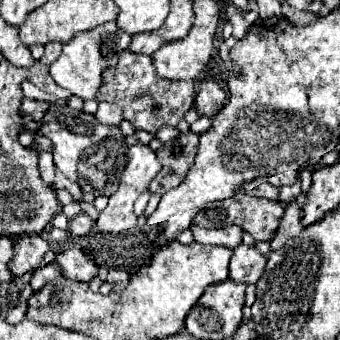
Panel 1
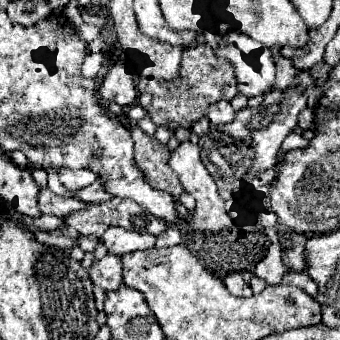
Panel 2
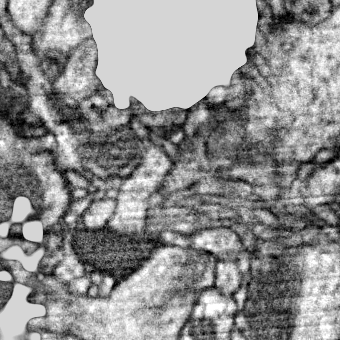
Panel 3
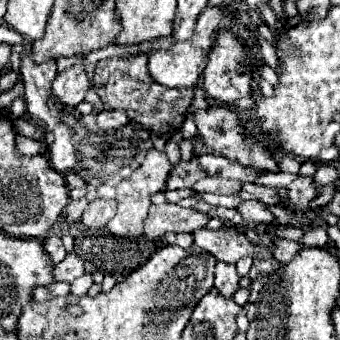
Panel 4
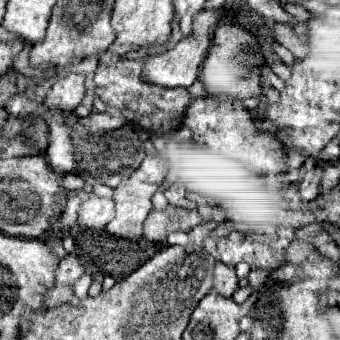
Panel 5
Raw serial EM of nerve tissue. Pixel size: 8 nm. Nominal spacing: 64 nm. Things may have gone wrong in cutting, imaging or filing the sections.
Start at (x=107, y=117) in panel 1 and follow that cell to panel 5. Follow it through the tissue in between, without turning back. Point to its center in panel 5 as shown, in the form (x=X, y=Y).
(x=106, y=122)

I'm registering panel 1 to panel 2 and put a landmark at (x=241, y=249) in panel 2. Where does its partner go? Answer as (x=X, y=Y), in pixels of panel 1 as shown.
(x=109, y=244)

